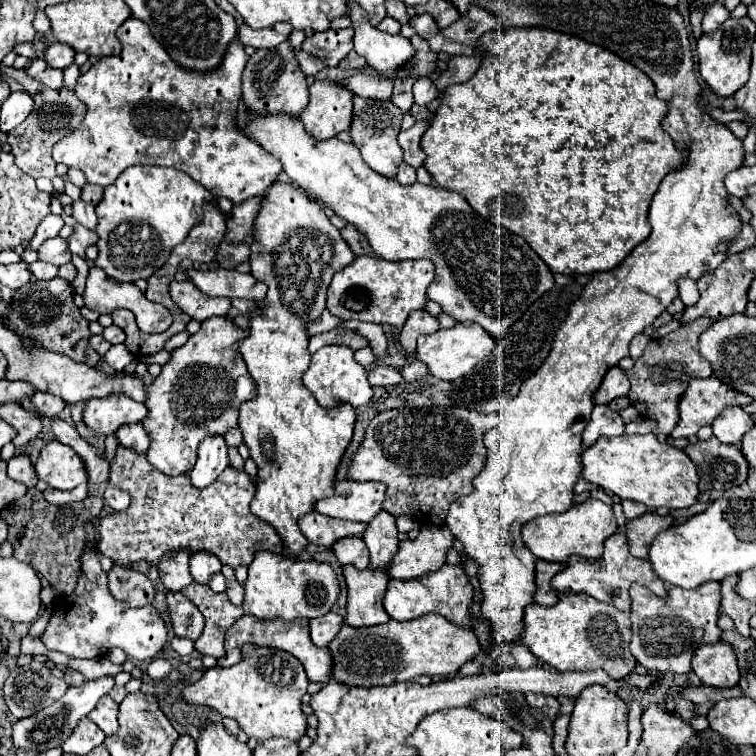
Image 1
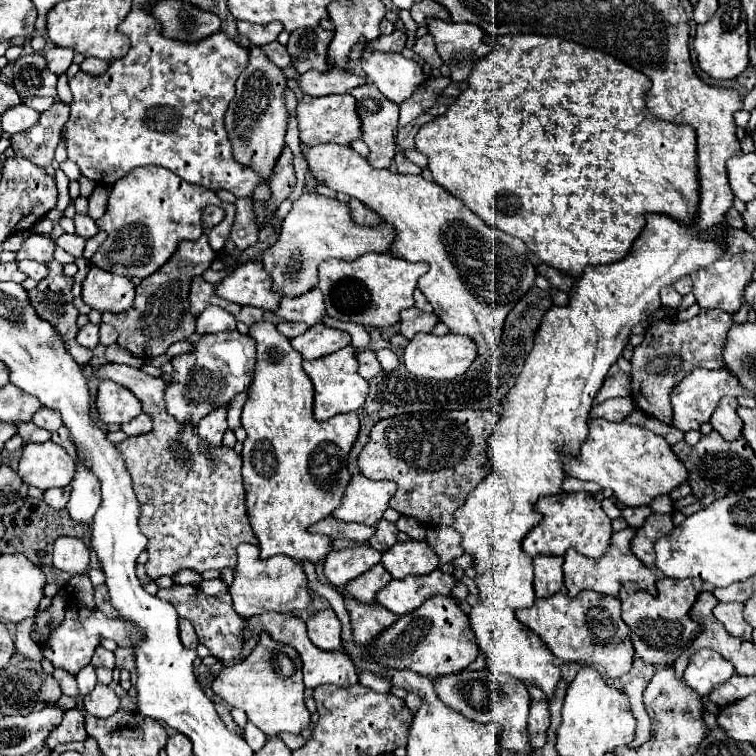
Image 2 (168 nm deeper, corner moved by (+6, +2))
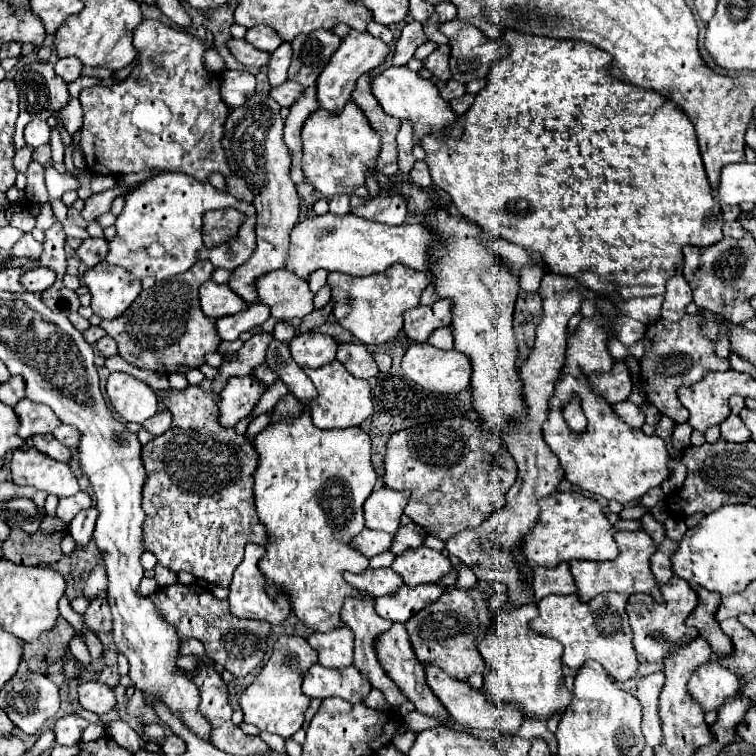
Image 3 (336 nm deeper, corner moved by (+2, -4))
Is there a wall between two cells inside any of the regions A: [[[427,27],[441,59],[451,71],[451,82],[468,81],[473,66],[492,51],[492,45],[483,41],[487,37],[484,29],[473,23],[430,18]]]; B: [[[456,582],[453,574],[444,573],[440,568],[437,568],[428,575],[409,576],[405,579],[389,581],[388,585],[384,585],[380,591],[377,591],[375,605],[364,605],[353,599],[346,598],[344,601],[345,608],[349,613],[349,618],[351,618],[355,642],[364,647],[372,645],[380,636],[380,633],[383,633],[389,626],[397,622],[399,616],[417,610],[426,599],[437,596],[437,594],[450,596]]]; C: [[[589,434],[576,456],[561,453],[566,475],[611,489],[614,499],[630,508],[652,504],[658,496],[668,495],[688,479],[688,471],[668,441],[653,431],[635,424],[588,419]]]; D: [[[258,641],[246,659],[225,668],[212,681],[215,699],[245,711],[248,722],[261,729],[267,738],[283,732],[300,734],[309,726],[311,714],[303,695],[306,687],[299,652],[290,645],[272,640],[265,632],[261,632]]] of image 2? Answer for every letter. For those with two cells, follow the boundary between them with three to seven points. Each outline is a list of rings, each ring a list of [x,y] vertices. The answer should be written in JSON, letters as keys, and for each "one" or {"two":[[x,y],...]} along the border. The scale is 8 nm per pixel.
{"A":"one","B":{"two":[[376,604],[384,606],[398,616]]},"C":"one","D":"one"}

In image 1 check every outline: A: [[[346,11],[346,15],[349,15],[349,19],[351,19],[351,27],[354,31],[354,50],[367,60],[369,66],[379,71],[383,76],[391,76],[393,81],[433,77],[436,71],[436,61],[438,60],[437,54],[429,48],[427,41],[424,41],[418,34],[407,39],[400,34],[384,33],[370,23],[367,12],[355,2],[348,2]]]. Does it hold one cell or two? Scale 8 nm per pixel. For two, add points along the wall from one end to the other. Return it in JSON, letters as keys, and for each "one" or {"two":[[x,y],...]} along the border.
{"A":{"two":[[410,39],[414,51],[412,57],[407,59],[390,75]]}}

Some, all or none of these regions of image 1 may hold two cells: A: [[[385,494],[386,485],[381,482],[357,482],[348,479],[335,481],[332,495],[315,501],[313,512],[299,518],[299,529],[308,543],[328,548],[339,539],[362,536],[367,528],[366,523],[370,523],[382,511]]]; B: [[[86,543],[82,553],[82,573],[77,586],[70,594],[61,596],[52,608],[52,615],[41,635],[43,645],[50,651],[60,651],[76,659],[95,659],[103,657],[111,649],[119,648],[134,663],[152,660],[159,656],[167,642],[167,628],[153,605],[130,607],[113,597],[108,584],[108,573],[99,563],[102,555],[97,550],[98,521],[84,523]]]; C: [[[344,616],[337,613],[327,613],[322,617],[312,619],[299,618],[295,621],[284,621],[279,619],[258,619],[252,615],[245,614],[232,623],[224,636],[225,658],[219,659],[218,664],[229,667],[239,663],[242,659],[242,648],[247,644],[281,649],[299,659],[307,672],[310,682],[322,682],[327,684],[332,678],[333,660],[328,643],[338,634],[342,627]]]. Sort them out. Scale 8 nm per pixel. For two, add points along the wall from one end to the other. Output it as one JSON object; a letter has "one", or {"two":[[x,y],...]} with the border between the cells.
{"A":{"two":[[314,510],[326,516],[362,521],[365,524]]},"B":"one","C":{"two":[[310,620],[308,622],[310,640],[316,646],[325,648]]}}

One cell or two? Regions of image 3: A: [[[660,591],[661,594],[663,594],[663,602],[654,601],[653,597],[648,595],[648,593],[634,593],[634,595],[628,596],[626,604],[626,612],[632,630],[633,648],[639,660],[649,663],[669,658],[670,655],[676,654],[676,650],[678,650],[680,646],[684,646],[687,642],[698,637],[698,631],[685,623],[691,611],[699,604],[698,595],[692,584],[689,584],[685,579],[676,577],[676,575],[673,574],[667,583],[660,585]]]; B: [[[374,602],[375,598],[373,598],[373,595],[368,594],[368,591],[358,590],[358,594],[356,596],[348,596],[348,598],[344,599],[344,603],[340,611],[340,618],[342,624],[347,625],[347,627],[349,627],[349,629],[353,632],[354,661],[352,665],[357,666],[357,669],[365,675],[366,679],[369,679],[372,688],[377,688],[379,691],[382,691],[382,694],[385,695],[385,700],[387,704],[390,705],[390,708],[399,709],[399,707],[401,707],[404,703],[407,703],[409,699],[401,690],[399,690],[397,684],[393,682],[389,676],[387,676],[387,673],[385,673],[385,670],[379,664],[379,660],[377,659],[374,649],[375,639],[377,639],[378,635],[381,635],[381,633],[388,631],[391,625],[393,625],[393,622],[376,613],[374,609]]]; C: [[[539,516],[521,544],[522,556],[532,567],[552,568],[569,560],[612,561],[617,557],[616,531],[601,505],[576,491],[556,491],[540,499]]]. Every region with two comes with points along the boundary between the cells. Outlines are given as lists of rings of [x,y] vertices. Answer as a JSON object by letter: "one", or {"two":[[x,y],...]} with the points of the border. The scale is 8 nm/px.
{"A":"one","B":"one","C":"one"}

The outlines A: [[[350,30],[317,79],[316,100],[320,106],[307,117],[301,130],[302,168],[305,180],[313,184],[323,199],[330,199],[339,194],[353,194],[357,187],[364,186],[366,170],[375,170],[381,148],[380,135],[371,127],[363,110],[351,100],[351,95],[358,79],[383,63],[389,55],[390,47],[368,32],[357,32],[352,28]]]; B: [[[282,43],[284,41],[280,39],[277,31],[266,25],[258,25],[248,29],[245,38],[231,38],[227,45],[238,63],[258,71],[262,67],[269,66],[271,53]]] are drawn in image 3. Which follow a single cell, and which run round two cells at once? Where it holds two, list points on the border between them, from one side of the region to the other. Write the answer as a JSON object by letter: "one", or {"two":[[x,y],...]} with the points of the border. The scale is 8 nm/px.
{"A":{"two":[[350,100],[337,113],[319,106]]},"B":{"two":[[243,38],[255,47],[270,53]]}}

